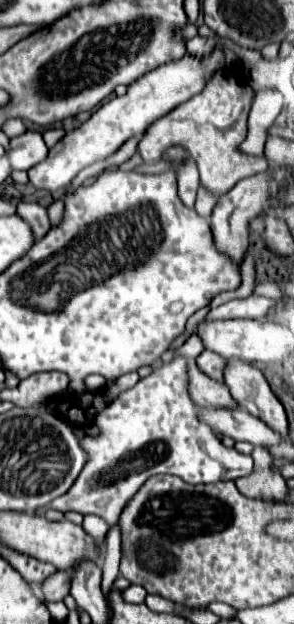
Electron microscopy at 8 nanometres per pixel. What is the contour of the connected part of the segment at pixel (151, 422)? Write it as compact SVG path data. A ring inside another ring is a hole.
M175 356L171 362L153 370L147 378L141 378L129 392L123 392L117 398L117 404L109 406L101 416L97 416L97 426L101 430L99 436L85 436L85 450L89 452L89 464L81 470L81 476L75 480L73 488L51 500L47 506L35 510L35 514L45 514L45 510L59 512L79 512L79 514L97 514L107 520L111 526L119 520L121 510L133 498L133 494L155 474L173 474L183 478L189 484L205 484L219 480L237 480L255 472L253 458L237 452L235 448L227 448L221 444L221 438L211 430L209 424L201 420L201 408L193 404L187 390L187 364L189 358Z

